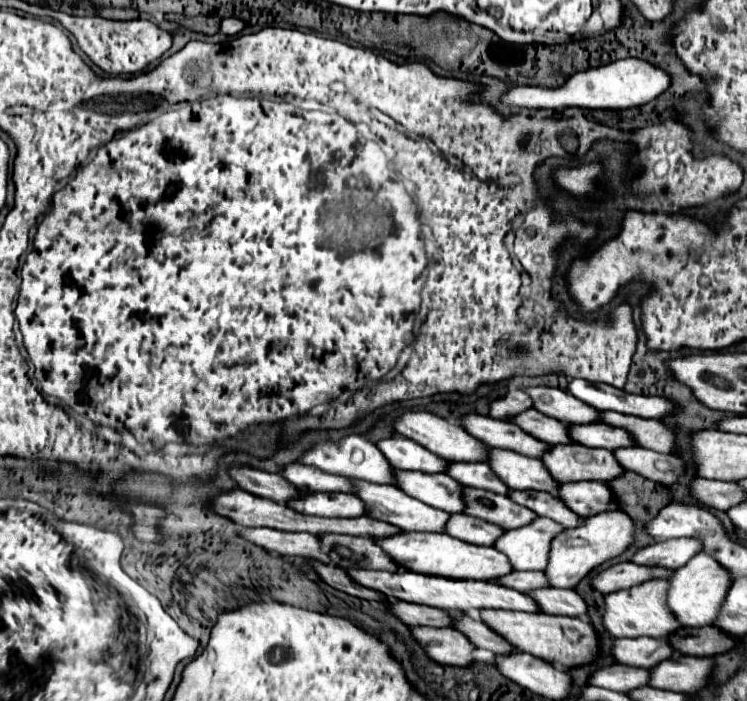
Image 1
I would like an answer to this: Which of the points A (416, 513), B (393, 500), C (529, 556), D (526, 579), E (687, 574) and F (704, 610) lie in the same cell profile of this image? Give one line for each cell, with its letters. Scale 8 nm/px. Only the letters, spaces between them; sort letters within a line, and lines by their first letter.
A B
C
D
E F

